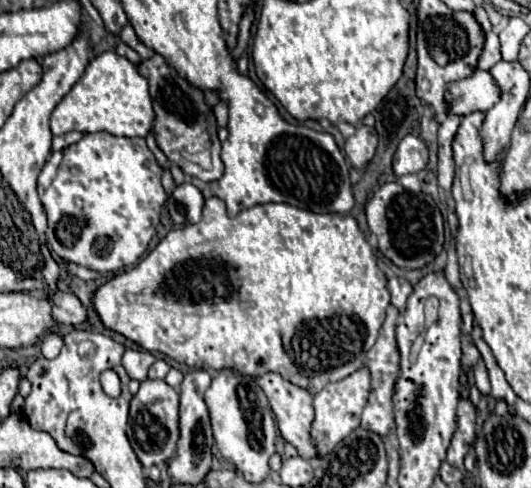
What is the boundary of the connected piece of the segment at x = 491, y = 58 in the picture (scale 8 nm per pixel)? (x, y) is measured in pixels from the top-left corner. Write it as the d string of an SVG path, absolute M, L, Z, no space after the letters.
M491 31L485 37L485 47L483 53L479 55L479 69L491 69L497 61L501 61L500 41L499 37Z

